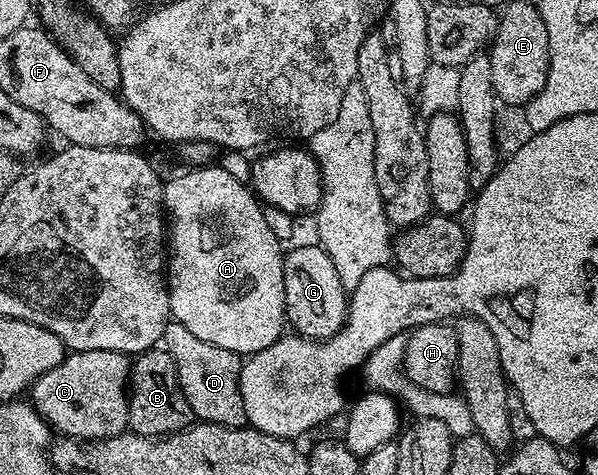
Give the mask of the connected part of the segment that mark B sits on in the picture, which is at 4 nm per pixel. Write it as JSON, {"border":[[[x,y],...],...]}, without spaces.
{"border":[[[156,345],[134,356],[127,401],[128,428],[136,435],[171,435],[190,427],[192,422],[189,401],[185,401],[185,393],[177,377],[177,365],[169,352]]]}

